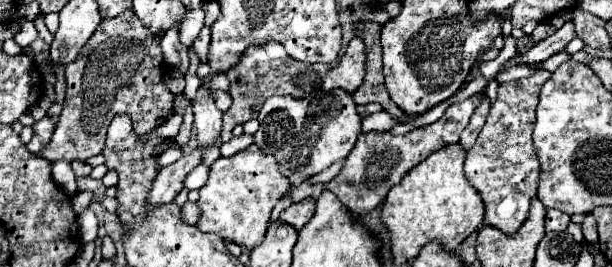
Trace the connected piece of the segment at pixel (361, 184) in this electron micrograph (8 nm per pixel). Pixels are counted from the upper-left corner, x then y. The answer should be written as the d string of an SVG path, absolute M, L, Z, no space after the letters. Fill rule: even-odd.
M476 93L460 103L454 103L446 109L446 113L442 115L442 119L438 119L432 125L426 125L422 129L414 129L406 135L394 137L388 131L386 133L362 133L354 145L354 149L348 155L348 161L344 165L344 169L340 171L338 177L334 177L330 183L318 183L318 185L310 185L308 181L304 181L300 187L292 187L288 189L288 195L292 197L294 203L312 197L316 199L324 189L332 191L354 215L364 215L372 209L376 209L388 195L388 191L398 185L402 181L402 177L420 161L424 161L426 155L430 155L432 151L438 151L446 145L458 143L460 141L460 133L466 129L466 125L470 123L470 117L474 113L474 109L480 105L482 101L482 93Z

